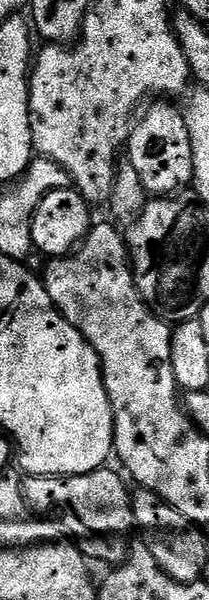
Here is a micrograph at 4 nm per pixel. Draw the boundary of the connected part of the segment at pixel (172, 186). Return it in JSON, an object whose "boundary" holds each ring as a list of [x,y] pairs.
{"boundary":[[[150,103],[136,117],[133,127],[129,130],[127,163],[135,166],[135,171],[138,172],[146,193],[157,198],[168,198],[188,189],[185,187],[193,184],[191,134],[187,130],[184,111],[173,104],[176,103]]]}

